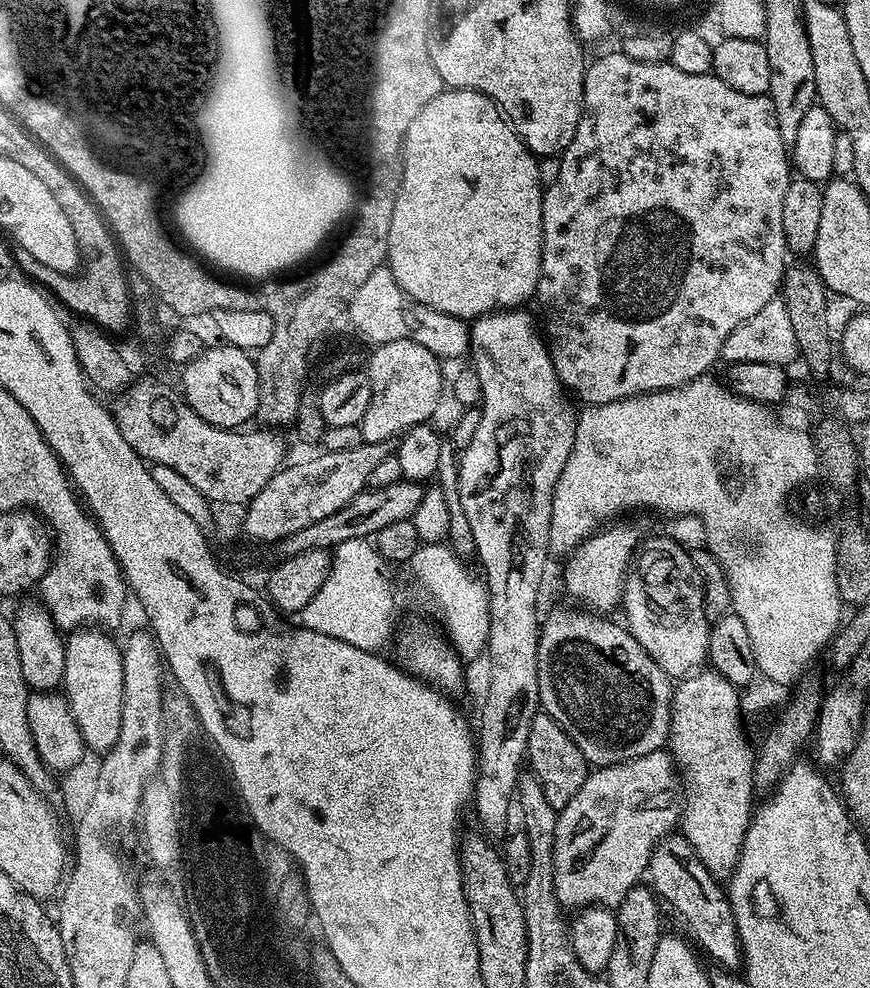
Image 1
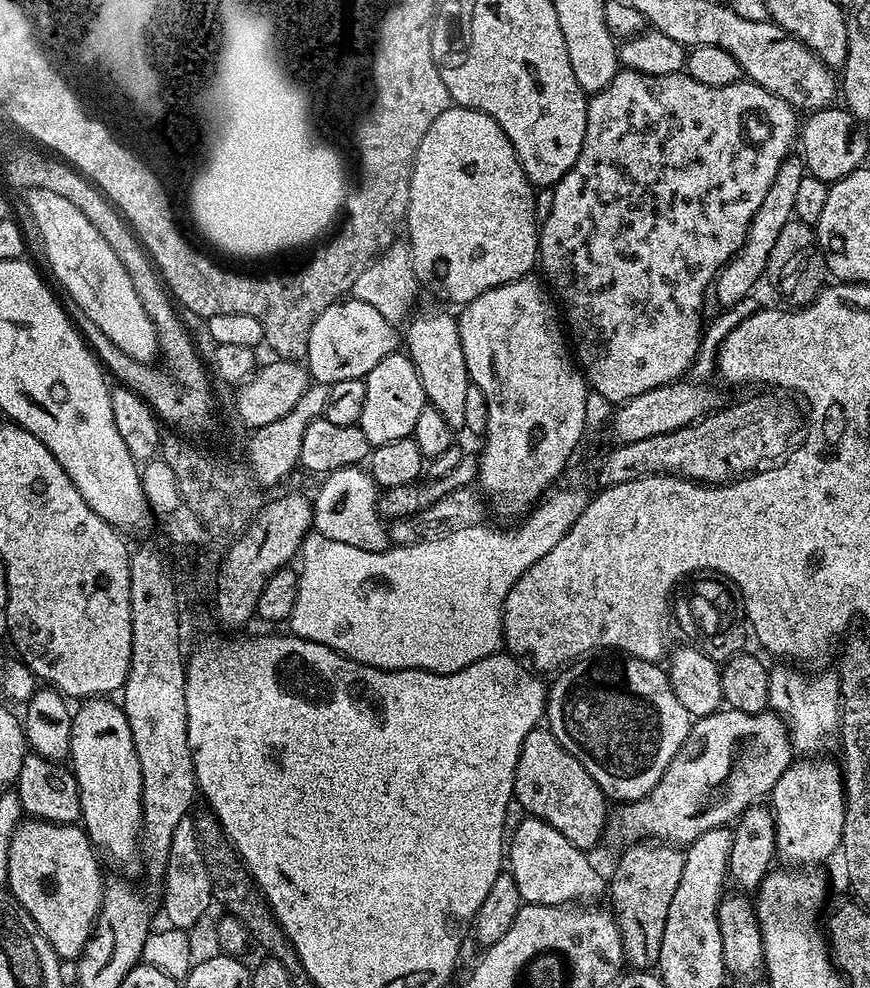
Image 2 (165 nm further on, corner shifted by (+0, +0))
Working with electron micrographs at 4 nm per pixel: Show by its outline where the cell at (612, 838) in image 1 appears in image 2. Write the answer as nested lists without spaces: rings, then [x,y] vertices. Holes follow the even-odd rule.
[[[725,707],[719,712],[711,712],[708,716],[699,717],[689,727],[686,742],[680,747],[680,753],[670,762],[670,766],[666,766],[666,770],[662,774],[658,786],[654,786],[654,790],[650,790],[648,796],[644,796],[640,800],[625,803],[621,807],[624,809],[620,812],[620,836],[624,840],[628,840],[624,842],[644,842],[651,838],[653,841],[667,842],[673,846],[693,844],[699,836],[706,834],[706,830],[714,830],[715,828],[731,825],[750,805],[763,801],[771,793],[772,788],[778,782],[778,778],[782,778],[782,774],[793,763],[794,749],[792,747],[792,738],[788,730],[788,725],[785,724],[784,717],[776,715],[771,710],[765,710],[758,714],[742,714],[742,710]]]

